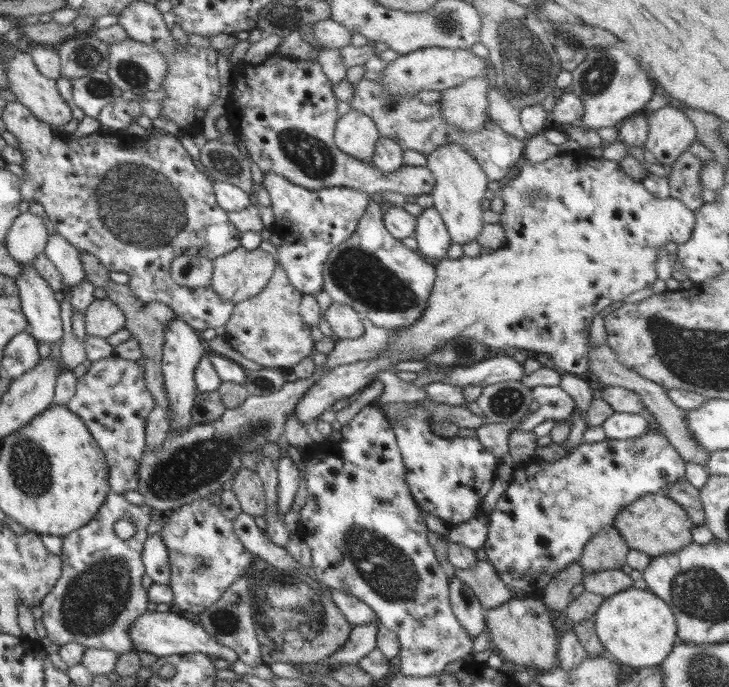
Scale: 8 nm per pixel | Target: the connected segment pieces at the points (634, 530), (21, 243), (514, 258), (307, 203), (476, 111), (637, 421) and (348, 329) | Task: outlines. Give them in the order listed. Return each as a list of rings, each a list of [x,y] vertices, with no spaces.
[[[654,493],[641,496],[639,500],[628,504],[616,516],[613,523],[617,532],[624,538],[624,544],[629,550],[636,550],[651,557],[678,553],[693,542],[692,529],[694,524],[680,504],[674,503],[664,493]]]
[[[29,211],[20,214],[6,233],[5,247],[20,264],[32,263],[44,252],[49,232],[42,217]]]
[[[583,150],[575,153],[559,153],[557,156],[552,156],[544,162],[526,162],[520,174],[509,180],[506,186],[500,188],[498,195],[504,200],[504,209],[501,212],[499,224],[504,229],[506,242],[504,246],[497,248],[494,253],[489,255],[478,255],[476,257],[468,257],[463,255],[459,259],[449,259],[445,257],[440,259],[435,264],[436,278],[433,284],[433,291],[428,298],[428,307],[424,309],[422,316],[414,324],[411,324],[406,329],[391,332],[393,340],[389,342],[387,350],[381,352],[379,356],[375,356],[370,360],[359,360],[352,364],[341,364],[336,368],[330,369],[325,375],[322,375],[310,388],[304,393],[304,396],[297,402],[295,406],[295,417],[298,423],[308,424],[312,420],[318,420],[318,416],[326,410],[332,410],[337,400],[343,398],[353,399],[374,379],[378,372],[383,370],[394,370],[393,366],[397,362],[406,362],[407,360],[425,360],[425,356],[438,347],[452,342],[458,338],[470,338],[477,340],[480,344],[489,346],[489,350],[497,348],[505,348],[512,351],[513,348],[522,348],[536,355],[545,361],[548,365],[555,368],[558,372],[582,374],[589,370],[589,338],[590,324],[592,319],[608,306],[619,305],[632,292],[642,290],[646,287],[651,287],[657,279],[656,261],[659,248],[665,246],[668,242],[675,242],[677,245],[686,242],[695,225],[695,214],[680,200],[666,197],[660,198],[644,188],[643,181],[632,180],[630,176],[626,176],[620,166],[612,160],[604,158],[595,158],[586,154]]]
[[[265,174],[263,185],[270,194],[274,213],[270,231],[275,241],[270,247],[275,259],[298,292],[316,296],[323,288],[323,264],[328,260],[331,250],[354,234],[371,196],[361,190],[346,187],[307,189],[276,174]]]
[[[475,76],[454,88],[442,90],[438,108],[441,108],[444,122],[461,131],[479,131],[490,119],[488,90],[486,76]]]
[[[615,412],[601,426],[609,439],[618,440],[634,439],[646,434],[649,429],[648,418],[627,412]]]
[[[336,302],[330,304],[323,312],[325,319],[332,327],[333,333],[339,339],[358,338],[364,334],[365,326],[358,317],[358,313],[350,306]]]

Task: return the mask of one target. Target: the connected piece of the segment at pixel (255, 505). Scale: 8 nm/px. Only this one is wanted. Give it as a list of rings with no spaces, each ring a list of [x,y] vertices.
[[[241,466],[233,480],[231,491],[237,496],[242,512],[252,518],[264,517],[267,504],[263,482],[258,473]]]

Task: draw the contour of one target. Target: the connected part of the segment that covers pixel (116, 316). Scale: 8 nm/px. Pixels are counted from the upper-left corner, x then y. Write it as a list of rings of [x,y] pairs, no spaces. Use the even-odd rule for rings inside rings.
[[[108,297],[103,299],[94,298],[84,314],[86,337],[92,335],[108,338],[125,326],[126,317],[124,313]]]

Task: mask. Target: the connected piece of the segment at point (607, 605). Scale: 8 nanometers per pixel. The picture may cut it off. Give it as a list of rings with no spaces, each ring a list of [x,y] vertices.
[[[630,587],[605,597],[595,614],[595,631],[605,655],[632,668],[652,668],[670,654],[678,643],[672,609],[653,592]]]

